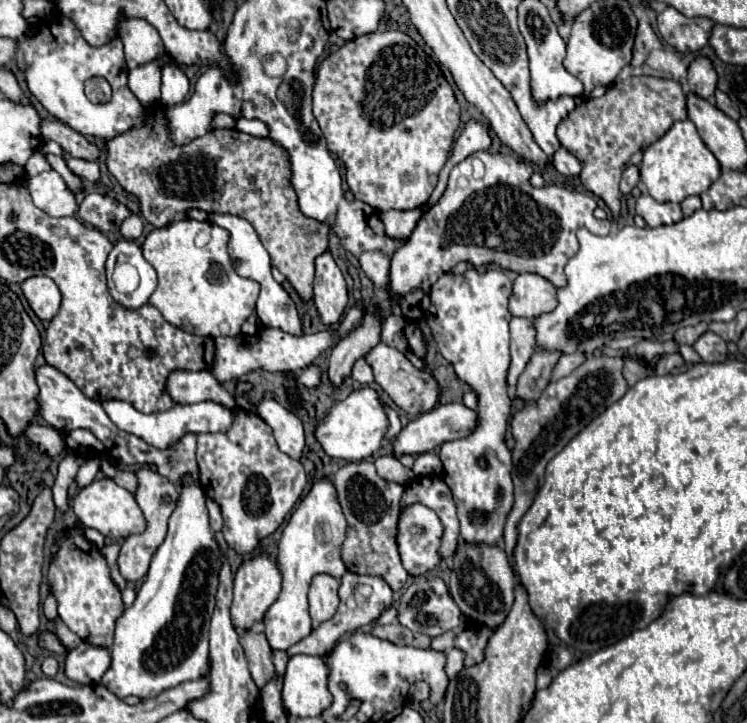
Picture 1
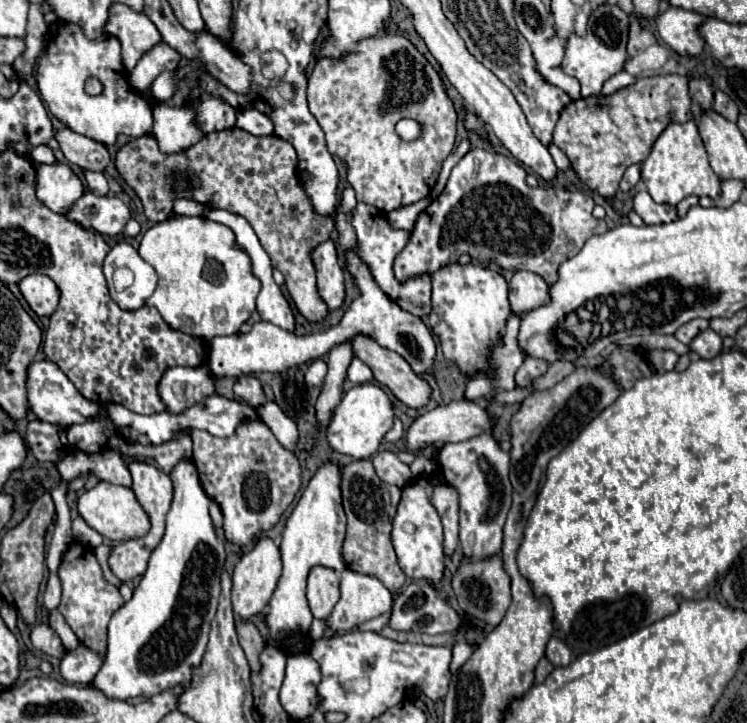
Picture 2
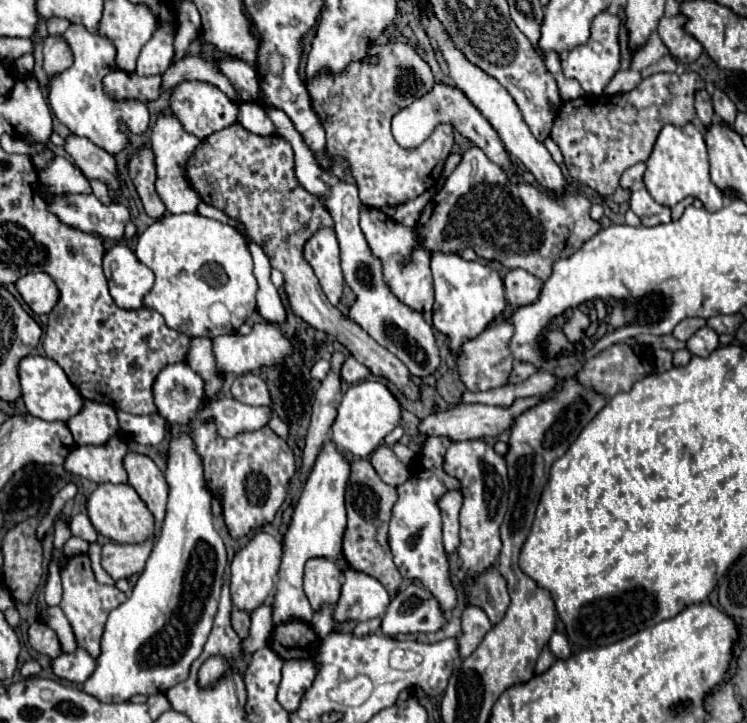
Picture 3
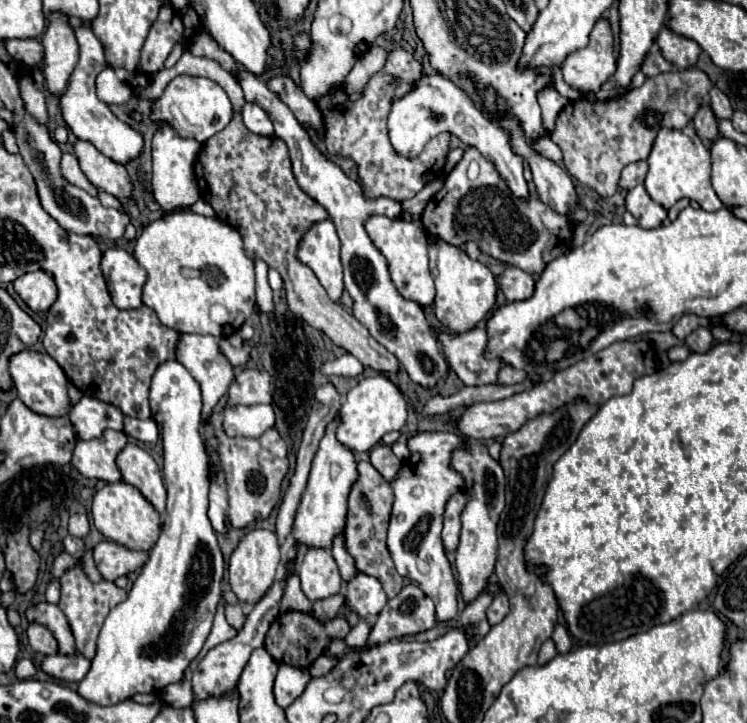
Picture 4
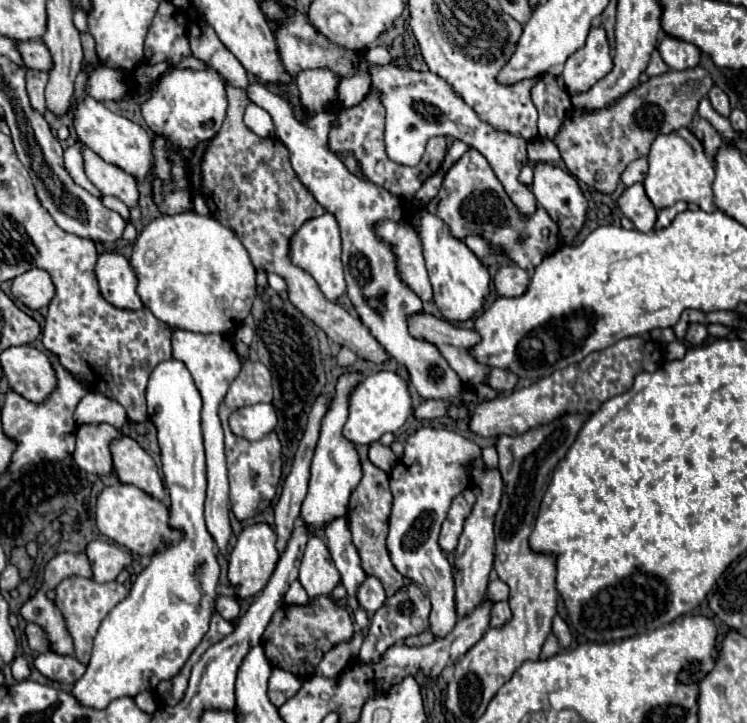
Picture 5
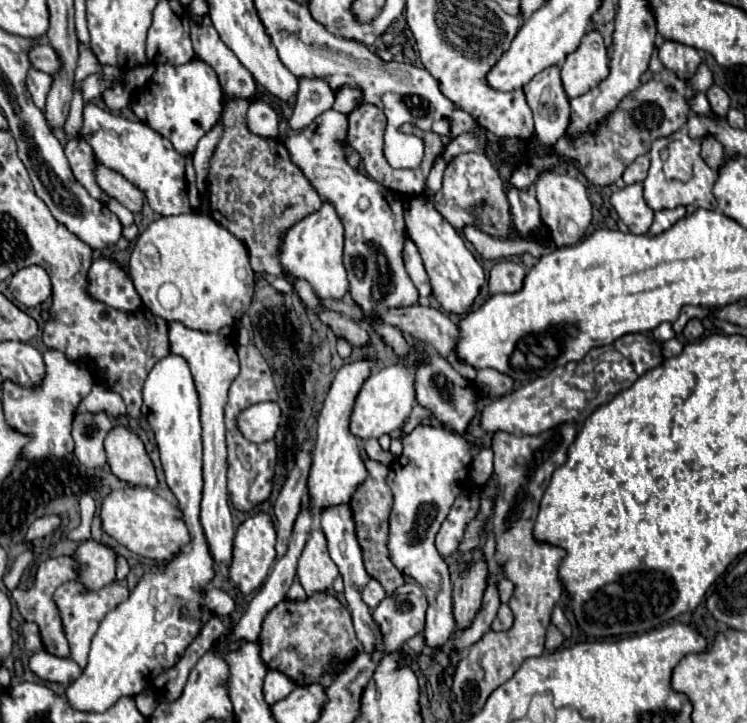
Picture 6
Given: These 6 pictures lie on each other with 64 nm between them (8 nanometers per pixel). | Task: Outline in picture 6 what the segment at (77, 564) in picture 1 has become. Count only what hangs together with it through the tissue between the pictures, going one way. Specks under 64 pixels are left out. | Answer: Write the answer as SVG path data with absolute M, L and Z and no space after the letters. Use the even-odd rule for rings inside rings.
M70 580L70 582L62 584L62 586L58 586L58 590L54 592L54 602L56 602L58 610L60 610L64 632L66 632L66 638L70 642L70 658L76 660L76 664L80 668L84 668L86 662L88 662L90 642L92 642L92 636L96 634L102 618L112 608L116 608L120 602L124 602L126 598L128 598L128 588L124 588L118 582L112 582L112 584L108 584L108 586L100 588L100 590L90 590L80 580Z

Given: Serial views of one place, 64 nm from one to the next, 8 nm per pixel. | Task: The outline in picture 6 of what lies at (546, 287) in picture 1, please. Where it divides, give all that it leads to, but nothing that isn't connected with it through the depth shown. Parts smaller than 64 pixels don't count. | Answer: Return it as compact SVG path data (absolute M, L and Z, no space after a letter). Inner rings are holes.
M502 260L490 270L488 288L490 294L514 294L522 288L526 278L526 270L518 262Z

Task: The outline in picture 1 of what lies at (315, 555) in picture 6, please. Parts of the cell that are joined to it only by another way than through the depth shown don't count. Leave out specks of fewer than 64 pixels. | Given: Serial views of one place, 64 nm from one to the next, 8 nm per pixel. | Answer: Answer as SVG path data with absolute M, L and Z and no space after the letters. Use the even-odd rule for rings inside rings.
M320 574L312 580L308 600L310 600L310 616L314 626L320 626L322 622L330 620L336 614L340 604L338 588L340 588L340 582L332 576Z

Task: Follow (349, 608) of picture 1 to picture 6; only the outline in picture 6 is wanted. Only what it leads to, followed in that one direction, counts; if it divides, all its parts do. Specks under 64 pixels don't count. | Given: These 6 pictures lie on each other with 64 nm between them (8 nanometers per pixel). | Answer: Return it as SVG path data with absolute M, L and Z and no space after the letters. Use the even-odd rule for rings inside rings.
M374 578L362 590L362 600L366 602L368 608L376 608L384 598L386 598L386 592L384 592L382 584L378 580L374 580Z

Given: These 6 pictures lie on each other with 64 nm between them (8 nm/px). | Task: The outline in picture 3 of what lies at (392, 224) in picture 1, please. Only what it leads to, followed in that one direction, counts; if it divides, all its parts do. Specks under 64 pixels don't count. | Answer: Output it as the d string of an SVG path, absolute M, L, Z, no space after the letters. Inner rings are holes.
M432 188L432 190L426 190L422 196L410 200L410 202L406 202L406 204L400 204L400 206L396 208L396 214L394 214L392 218L394 218L396 222L408 226L408 228L414 228L416 222L418 222L418 218L420 218L420 214L422 214L422 210L424 210L424 206L430 202L430 198L434 196L434 192L436 192L434 188Z

